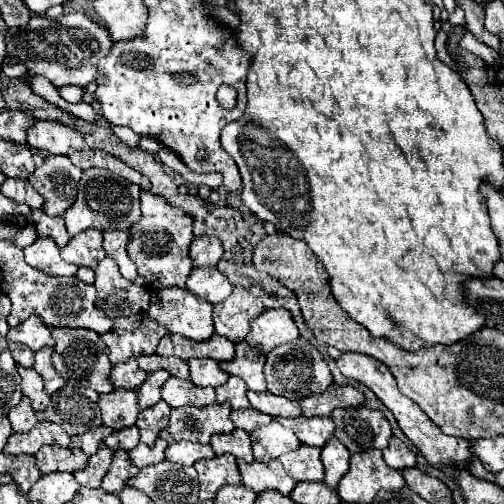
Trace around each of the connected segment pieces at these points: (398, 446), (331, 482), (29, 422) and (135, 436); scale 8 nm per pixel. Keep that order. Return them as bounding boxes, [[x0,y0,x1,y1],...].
[[383,437,415,471],[321,437,351,489],[7,397,37,433],[105,425,139,451]]

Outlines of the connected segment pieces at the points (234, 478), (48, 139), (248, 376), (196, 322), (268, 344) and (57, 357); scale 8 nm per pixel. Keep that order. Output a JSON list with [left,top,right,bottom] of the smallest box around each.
[[193,455,241,501],[27,121,83,155],[219,341,265,391],[149,287,213,341],[247,309,299,353],[53,329,113,393]]

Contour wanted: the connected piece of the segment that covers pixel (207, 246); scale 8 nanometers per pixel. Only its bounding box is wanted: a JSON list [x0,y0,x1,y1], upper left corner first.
[189,237,223,267]

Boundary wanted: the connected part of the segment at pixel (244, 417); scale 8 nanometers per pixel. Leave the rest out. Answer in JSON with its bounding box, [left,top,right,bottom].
[231,407,273,431]

